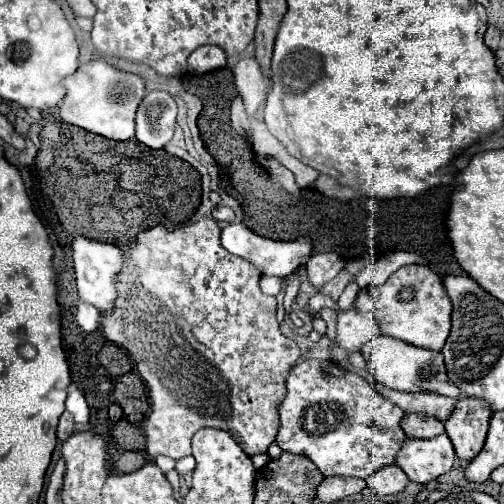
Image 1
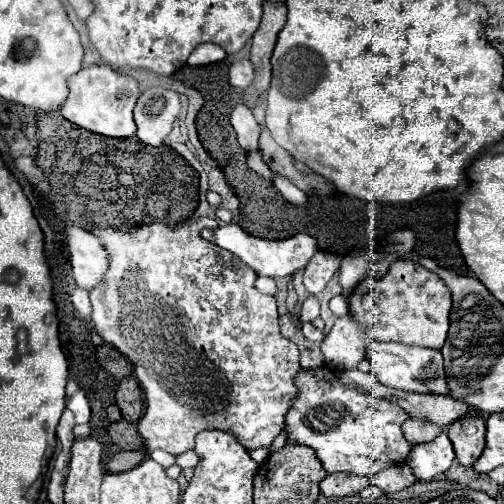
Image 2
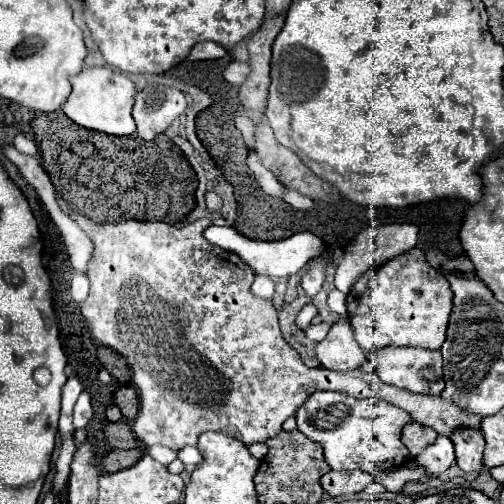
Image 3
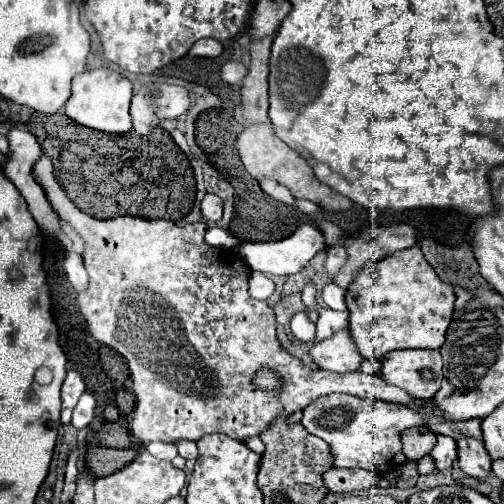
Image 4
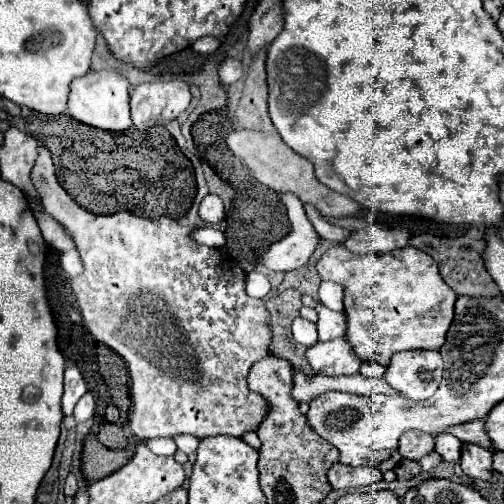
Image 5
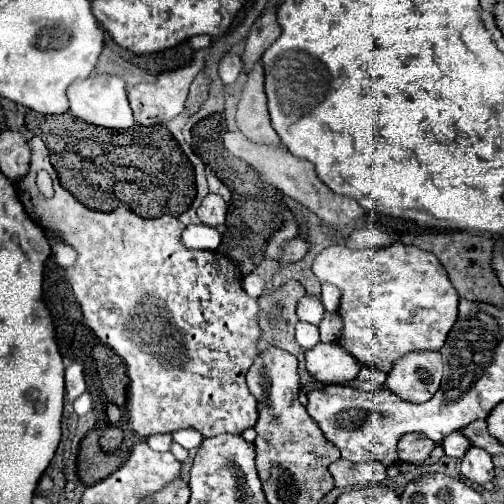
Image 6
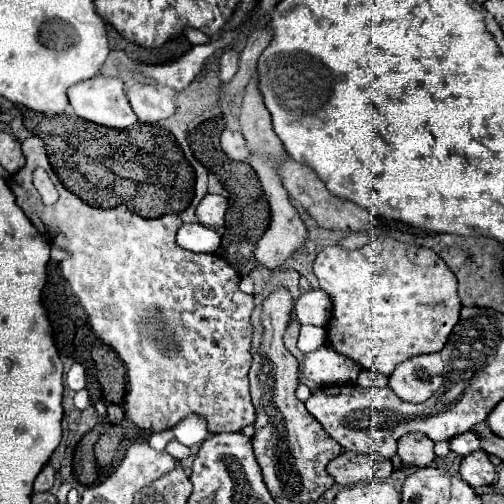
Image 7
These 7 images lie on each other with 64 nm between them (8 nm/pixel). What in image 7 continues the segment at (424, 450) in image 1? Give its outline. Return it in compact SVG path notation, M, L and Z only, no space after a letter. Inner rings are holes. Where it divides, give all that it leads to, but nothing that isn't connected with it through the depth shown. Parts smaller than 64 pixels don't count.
M464 432L464 434L458 434L450 440L450 452L458 454L458 456L466 456L478 448L480 448L480 440L474 432Z

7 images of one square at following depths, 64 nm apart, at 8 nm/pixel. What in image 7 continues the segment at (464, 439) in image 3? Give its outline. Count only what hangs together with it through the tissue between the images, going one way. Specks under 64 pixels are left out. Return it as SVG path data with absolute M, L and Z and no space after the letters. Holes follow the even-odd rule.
M476 450L476 452L470 452L468 456L462 458L460 476L472 488L488 486L496 478L496 466L490 462L490 458L488 458L488 454L484 450Z

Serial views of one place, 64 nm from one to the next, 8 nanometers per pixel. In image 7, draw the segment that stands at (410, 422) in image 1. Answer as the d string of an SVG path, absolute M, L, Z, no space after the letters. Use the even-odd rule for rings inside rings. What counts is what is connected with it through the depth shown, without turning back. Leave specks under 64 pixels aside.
M404 434L398 440L398 456L404 462L404 466L416 466L416 468L424 468L428 464L432 464L434 456L434 442L428 440L428 436L424 434Z

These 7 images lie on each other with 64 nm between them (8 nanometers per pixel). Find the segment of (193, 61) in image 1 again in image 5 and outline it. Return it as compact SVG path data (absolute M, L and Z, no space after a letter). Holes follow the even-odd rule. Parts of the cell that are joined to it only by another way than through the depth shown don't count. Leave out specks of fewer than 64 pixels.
M208 36L206 38L200 38L200 40L196 40L192 44L192 50L198 52L198 54L202 54L202 56L214 54L218 48L220 48L220 40L218 38L208 38Z

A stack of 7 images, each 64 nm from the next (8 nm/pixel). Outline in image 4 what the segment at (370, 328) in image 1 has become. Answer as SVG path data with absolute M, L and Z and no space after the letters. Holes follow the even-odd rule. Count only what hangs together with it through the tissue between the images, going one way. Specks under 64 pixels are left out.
M342 328L336 334L332 334L330 338L316 342L310 350L312 360L322 368L322 370L330 370L330 372L354 372L360 368L362 362L362 354L358 352L350 330Z

